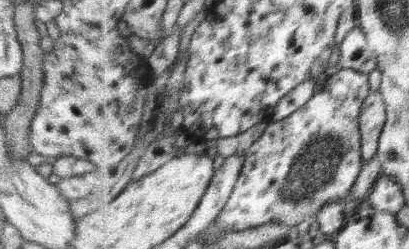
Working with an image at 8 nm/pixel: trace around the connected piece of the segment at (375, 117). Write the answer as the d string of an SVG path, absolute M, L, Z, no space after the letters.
M376 91L365 101L361 112L362 145L365 165L375 159L380 145L380 135L388 121L384 94Z

